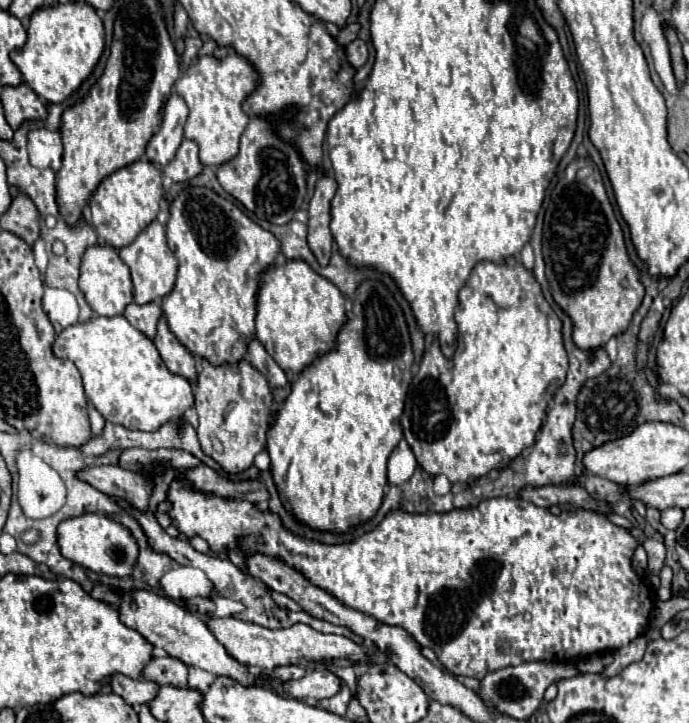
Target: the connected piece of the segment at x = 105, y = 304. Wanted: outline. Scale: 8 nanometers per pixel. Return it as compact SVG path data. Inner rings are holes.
M94 244L86 248L82 262L80 262L80 290L86 296L86 302L98 316L118 316L124 314L124 308L134 300L132 298L132 280L128 266L120 260L118 250L108 244Z

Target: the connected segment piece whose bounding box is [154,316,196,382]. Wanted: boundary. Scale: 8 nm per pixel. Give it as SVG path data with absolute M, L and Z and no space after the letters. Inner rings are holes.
M160 316L160 320L158 320L158 330L156 330L156 336L154 336L154 344L156 344L160 356L162 356L162 360L168 366L170 372L180 374L180 376L194 382L194 378L196 378L196 360L176 340L176 336L170 332L168 322L166 322L164 316Z

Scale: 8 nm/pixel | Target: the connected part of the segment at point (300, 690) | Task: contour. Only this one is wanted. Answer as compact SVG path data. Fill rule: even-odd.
M322 668L322 670L310 670L302 680L292 680L292 682L284 684L280 692L282 694L290 692L292 698L296 698L296 700L306 698L306 696L324 700L324 698L338 694L340 688L342 688L342 680L334 672Z

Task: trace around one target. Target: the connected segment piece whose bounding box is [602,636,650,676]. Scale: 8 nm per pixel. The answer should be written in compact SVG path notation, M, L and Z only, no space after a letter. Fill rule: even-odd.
M638 636L634 642L630 642L628 646L624 646L622 650L618 650L616 654L614 654L614 662L602 672L604 676L616 676L622 668L626 668L628 664L632 664L632 662L638 662L642 656L644 656L644 652L646 652L646 646L648 646L648 638L646 636Z

